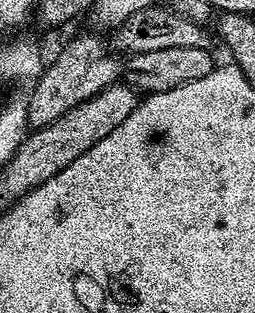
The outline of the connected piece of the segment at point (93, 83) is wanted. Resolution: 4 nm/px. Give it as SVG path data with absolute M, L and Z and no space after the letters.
M99 37L73 38L56 55L55 62L52 65L50 62L34 82L33 88L35 90L32 91L31 98L25 102L28 126L46 126L55 120L61 119L78 104L93 99L99 92L105 91L110 85L116 84L120 77L120 58L109 52L104 38L103 41Z

